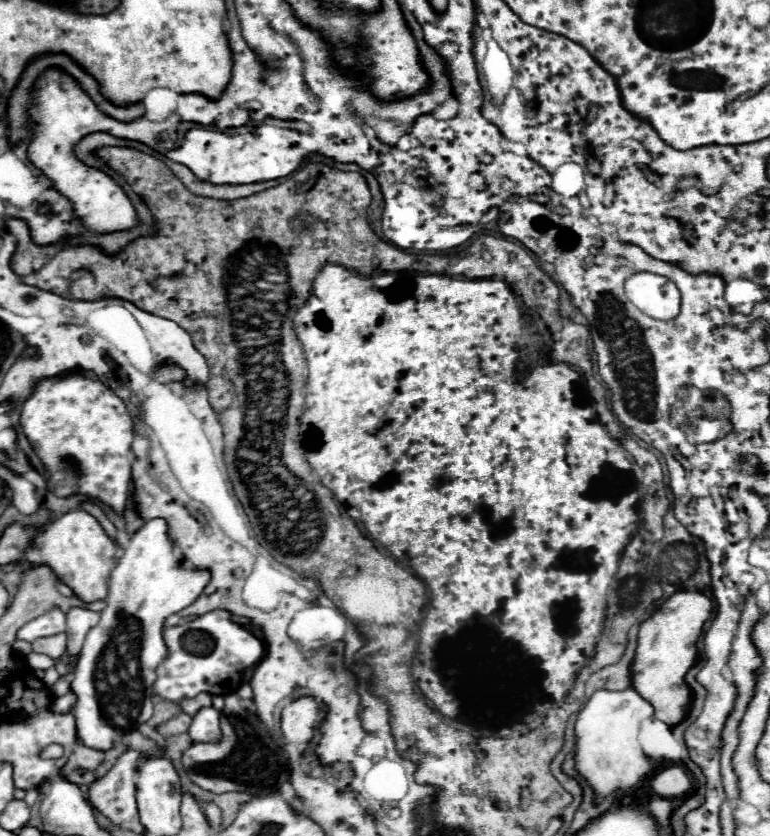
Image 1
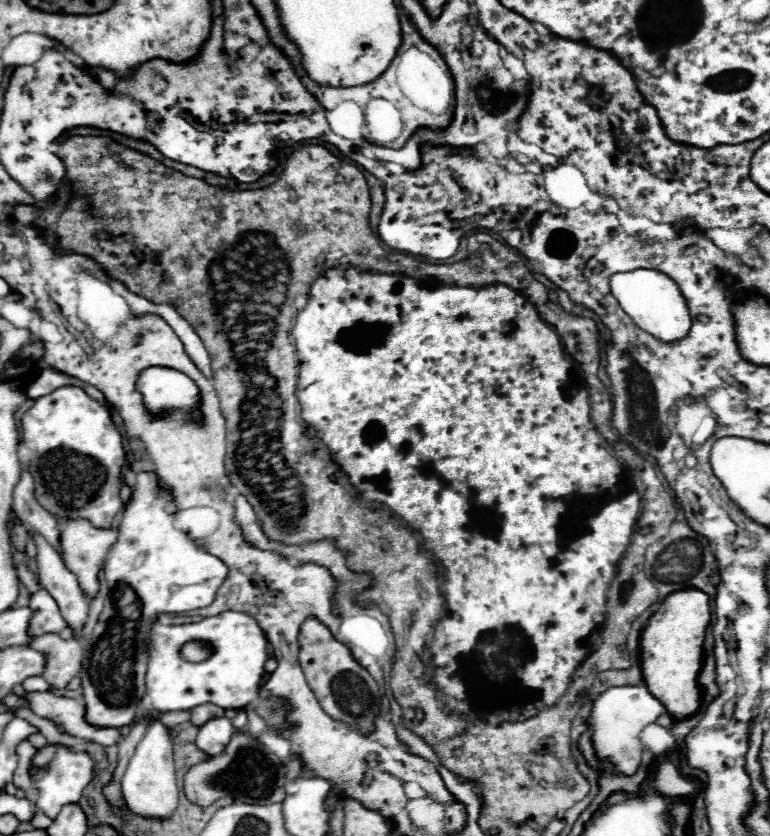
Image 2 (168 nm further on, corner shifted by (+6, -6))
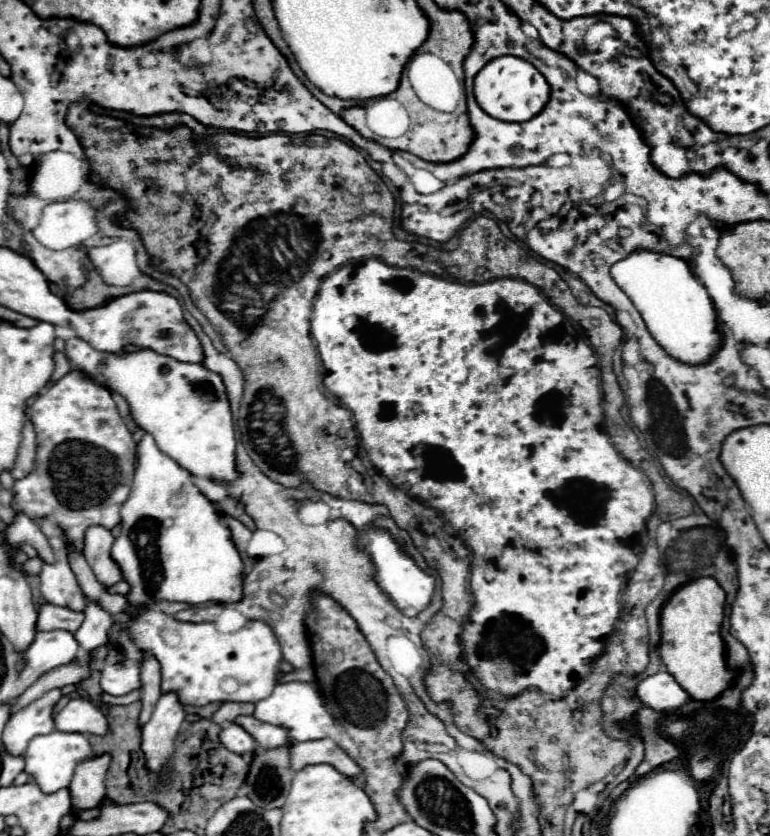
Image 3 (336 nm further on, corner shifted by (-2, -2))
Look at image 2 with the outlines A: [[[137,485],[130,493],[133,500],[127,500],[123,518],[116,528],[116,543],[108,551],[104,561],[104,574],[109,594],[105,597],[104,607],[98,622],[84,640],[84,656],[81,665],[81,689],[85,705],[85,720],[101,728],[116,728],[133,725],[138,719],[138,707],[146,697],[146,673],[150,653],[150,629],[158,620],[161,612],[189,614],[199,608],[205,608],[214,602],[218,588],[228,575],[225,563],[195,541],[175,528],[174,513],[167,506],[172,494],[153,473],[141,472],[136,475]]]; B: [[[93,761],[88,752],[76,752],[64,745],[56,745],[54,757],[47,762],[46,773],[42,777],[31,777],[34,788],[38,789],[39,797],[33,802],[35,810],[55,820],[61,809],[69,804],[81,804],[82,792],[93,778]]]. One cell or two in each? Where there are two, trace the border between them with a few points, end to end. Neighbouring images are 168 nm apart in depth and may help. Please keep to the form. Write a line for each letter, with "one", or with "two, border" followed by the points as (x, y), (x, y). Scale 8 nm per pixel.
A: one
B: one

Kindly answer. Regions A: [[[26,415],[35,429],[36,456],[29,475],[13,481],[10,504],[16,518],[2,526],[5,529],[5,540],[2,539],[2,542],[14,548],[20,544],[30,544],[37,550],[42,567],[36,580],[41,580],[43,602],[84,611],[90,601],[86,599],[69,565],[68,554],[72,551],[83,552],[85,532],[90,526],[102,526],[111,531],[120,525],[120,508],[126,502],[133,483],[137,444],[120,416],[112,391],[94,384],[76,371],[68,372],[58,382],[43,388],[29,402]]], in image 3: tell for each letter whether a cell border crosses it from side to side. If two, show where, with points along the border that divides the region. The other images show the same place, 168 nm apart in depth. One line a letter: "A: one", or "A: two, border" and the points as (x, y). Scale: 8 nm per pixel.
A: two, border (16, 515), (24, 513), (45, 536), (53, 560), (42, 561)

